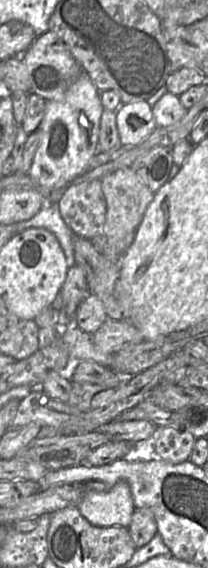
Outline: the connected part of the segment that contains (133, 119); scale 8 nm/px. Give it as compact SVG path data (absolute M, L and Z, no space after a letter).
M144 100L121 106L116 121L122 146L142 142L158 127L152 107Z

